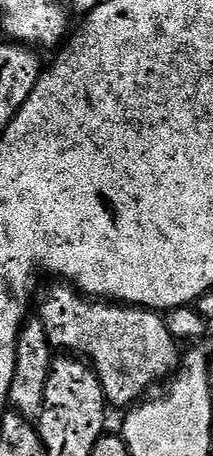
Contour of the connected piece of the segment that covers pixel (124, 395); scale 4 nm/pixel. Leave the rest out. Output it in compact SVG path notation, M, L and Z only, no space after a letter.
M69 285L54 286L58 287L48 288L43 293L42 300L41 295L37 300L36 318L40 321L40 325L44 325L44 333L48 333L48 341L55 352L81 357L94 368L106 394L106 402L111 408L126 409L137 404L143 396L155 390L153 387L157 383L165 384L179 370L179 340L174 339L172 333L168 333L168 325L159 312L148 311L144 307L119 305L113 301L95 301Z

